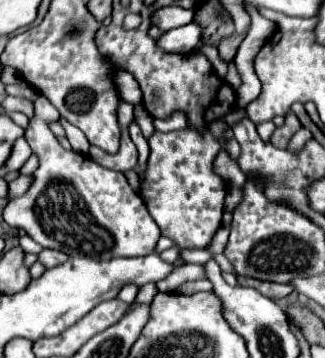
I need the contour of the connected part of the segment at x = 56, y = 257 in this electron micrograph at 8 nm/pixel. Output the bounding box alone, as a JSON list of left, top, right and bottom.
[38,250,68,268]

